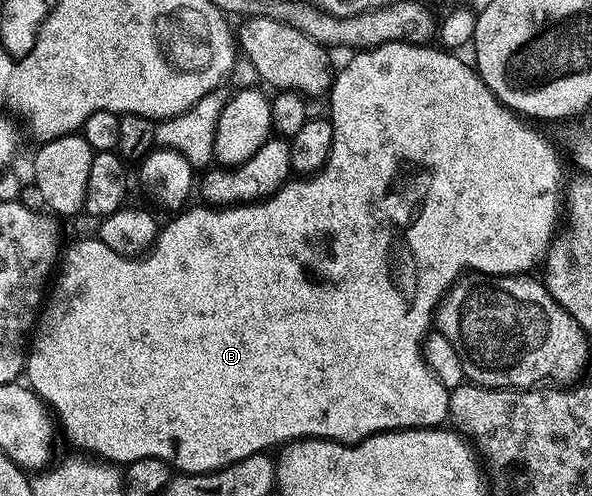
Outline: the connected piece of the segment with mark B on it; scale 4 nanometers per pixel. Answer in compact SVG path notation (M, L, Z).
M390 42L390 43L389 43L389 44L381 44L381 45L380 45L380 46L376 46L376 47L375 47L375 49L374 49L374 50L361 50L361 51L358 51L358 52L355 52L355 53L352 53L352 54L351 54L351 55L350 55L350 56L351 56L351 57L352 57L352 58L351 58L351 59L349 59L349 60L348 60L348 62L347 62L347 63L345 63L345 64L344 64L344 66L343 66L343 67L341 67L341 68L340 68L340 70L339 70L339 67L338 67L338 70L337 70L337 73L336 73L336 74L335 74L335 75L334 75L334 78L333 78L333 81L332 81L332 84L331 84L331 88L330 88L330 91L329 91L329 99L330 99L330 98L331 98L331 111L329 111L329 117L330 117L330 120L331 120L331 127L332 127L332 128L333 128L333 144L332 144L332 145L331 145L331 151L330 151L330 152L329 152L329 156L328 156L328 157L327 157L327 163L326 163L326 164L325 164L325 165L324 165L324 166L322 166L322 167L321 167L321 168L320 168L320 169L319 169L319 170L316 170L316 171L315 171L315 173L314 173L314 174L312 174L312 175L310 175L310 176L303 176L303 177L300 177L300 178L299 178L299 179L298 179L298 180L299 180L299 181L300 181L300 182L295 182L295 181L296 181L296 180L289 180L289 181L287 181L287 183L286 183L286 184L285 184L285 185L283 185L283 187L281 187L281 188L280 188L280 189L279 189L279 190L278 190L278 192L276 192L276 194L272 194L272 195L271 195L271 197L270 197L270 198L265 198L265 199L263 199L263 201L261 201L261 202L253 202L253 203L250 203L250 204L244 204L244 205L241 205L241 206L229 206L229 207L226 207L226 208L208 208L208 207L207 207L207 206L206 206L206 205L203 205L203 204L199 204L199 207L197 207L197 208L196 208L196 210L191 210L191 209L192 209L192 208L187 208L187 209L184 209L184 210L183 210L183 211L182 211L182 212L179 212L179 213L176 213L176 214L175 214L175 215L174 215L174 217L172 217L172 218L175 218L175 219L173 219L173 220L172 220L172 222L171 222L171 223L169 223L169 224L168 224L168 226L167 226L167 223L166 223L166 225L164 225L164 226L163 226L163 227L162 227L162 229L160 229L160 232L159 232L159 236L158 236L158 238L156 238L156 240L155 240L155 244L154 244L154 246L152 246L152 247L151 247L151 249L150 249L150 251L149 251L149 253L148 253L148 254L147 254L147 255L146 255L146 256L140 256L140 257L137 257L137 258L126 258L126 257L125 257L125 256L121 256L121 255L120 255L120 254L118 254L118 253L117 253L117 252L113 252L113 248L109 248L109 247L108 247L108 246L106 246L106 244L105 244L105 243L104 243L104 242L100 242L100 241L99 241L99 239L98 239L98 237L95 237L95 236L91 236L91 238L83 238L83 239L81 239L81 240L80 240L80 242L75 242L75 243L73 243L73 244L72 244L72 246L71 246L71 247L69 247L69 248L68 248L68 250L67 250L67 247L66 247L66 249L64 249L64 250L63 250L63 251L62 251L62 254L61 254L61 265L60 265L60 266L59 266L59 267L58 267L58 270L57 270L57 273L56 273L56 274L55 274L55 275L54 275L54 278L53 278L53 285L52 285L52 286L51 286L51 287L50 287L50 290L49 290L49 300L47 300L47 301L44 301L44 303L43 303L43 305L42 305L42 307L41 307L41 313L40 313L40 315L39 315L39 317L38 317L38 319L37 319L37 321L36 321L36 323L35 323L35 329L34 329L34 331L33 331L33 337L32 337L32 338L31 338L31 339L30 339L30 342L29 342L29 353L28 353L28 356L27 356L27 364L26 364L26 367L25 367L25 382L26 382L26 385L28 385L28 386L30 386L30 387L31 387L31 389L32 389L32 390L34 390L34 391L35 391L35 393L36 393L36 394L38 394L38 395L39 395L39 397L40 397L40 398L42 398L42 399L43 399L43 401L44 401L44 402L46 402L46 403L48 403L48 404L49 404L49 406L50 406L50 409L51 409L51 410L52 410L52 411L53 411L53 414L54 414L54 417L55 417L55 418L56 418L56 419L57 419L57 422L58 422L58 425L59 425L59 426L60 426L60 427L61 427L61 430L62 430L62 433L63 433L63 430L64 430L64 432L65 432L65 433L67 433L67 434L68 434L68 436L69 436L69 437L71 437L71 438L72 438L72 440L73 440L73 441L75 441L75 442L76 442L76 444L77 444L77 445L79 445L79 446L80 446L80 448L81 448L81 449L83 449L83 450L80 450L80 451L83 451L83 452L90 452L90 453L91 453L91 454L92 454L92 455L95 455L95 456L98 456L98 457L99 457L99 458L100 458L100 459L103 459L103 460L106 460L106 461L108 461L108 462L110 462L110 463L112 463L112 464L126 464L126 463L128 463L128 462L132 462L132 461L133 461L133 460L145 460L145 459L146 459L146 458L160 458L160 459L161 459L161 460L165 460L165 461L166 461L166 462L168 462L168 464L169 464L169 465L170 465L170 466L171 466L171 467L173 467L173 468L174 468L174 469L175 469L175 470L176 470L176 471L178 471L178 473L181 473L181 474L204 474L204 473L205 473L205 472L213 472L213 471L214 471L214 470L220 470L220 469L221 469L221 468L225 468L225 467L226 467L226 466L228 466L228 465L229 465L229 464L233 464L233 463L234 463L234 462L236 462L236 461L237 461L237 460L245 460L245 456L253 456L253 455L254 455L254 454L261 454L261 453L264 453L264 452L267 452L267 451L270 451L270 450L271 450L271 449L272 449L272 448L271 448L271 447L270 447L270 446L275 446L275 447L274 447L274 448L279 448L279 447L282 447L282 446L283 446L283 445L284 445L284 444L286 444L286 443L289 443L289 442L294 442L294 441L296 441L296 440L298 440L298 439L301 439L301 438L328 438L328 440L330 440L330 441L331 441L331 442L346 442L346 443L348 443L348 444L354 444L354 443L356 443L356 442L361 442L361 441L363 441L363 439L365 439L365 438L371 438L371 437L373 437L373 436L374 436L374 435L375 435L375 434L385 434L385 433L387 433L387 431L389 431L389 430L418 430L418 429L420 429L420 428L439 428L439 427L442 427L442 426L443 426L443 425L444 425L444 423L446 423L446 422L447 422L447 421L448 421L448 417L447 417L447 413L448 413L448 412L449 412L449 396L450 396L450 395L451 395L451 391L449 391L449 390L446 390L446 388L444 388L444 386L442 386L442 384L441 384L441 383L439 383L439 381L438 381L438 380L437 380L437 376L433 376L433 372L432 372L432 371L431 371L431 369L430 369L430 368L428 368L428 367L427 367L427 365L426 365L426 364L425 364L425 363L424 363L424 361L423 361L423 355L422 355L422 353L421 353L421 345L422 345L422 344L423 344L423 342L424 342L424 340L425 340L425 339L426 339L426 337L427 337L427 335L428 335L428 333L429 333L429 331L430 331L430 330L431 330L431 329L432 329L432 326L433 326L433 313L434 313L434 312L435 312L435 310L436 310L436 308L437 308L437 305L438 305L438 303L439 303L439 301L440 301L440 299L441 299L441 298L442 298L442 296L443 296L443 294L445 294L445 293L446 293L446 292L447 292L447 291L448 291L448 290L449 290L449 289L450 289L450 288L451 288L451 287L452 287L452 286L453 286L453 285L454 285L454 282L455 282L455 279L456 279L456 278L457 278L457 277L458 277L458 276L459 276L459 275L462 275L462 274L463 274L463 273L464 273L464 272L474 272L474 273L476 273L476 274L513 274L513 275L517 275L517 274L527 274L527 273L528 273L528 272L531 272L531 271L534 271L534 270L531 270L531 269L533 269L533 268L534 268L534 266L535 266L535 265L537 265L537 264L538 264L538 262L539 262L539 265L540 265L540 263L542 263L542 262L543 262L543 261L544 261L544 258L545 258L545 255L546 255L546 253L547 253L547 251L548 251L548 249L549 249L549 247L550 247L550 244L551 244L551 240L552 240L552 237L553 237L553 235L554 235L554 234L555 234L555 233L556 233L556 230L557 230L557 222L556 222L556 226L555 226L555 216L556 216L556 214L557 214L557 202L558 202L558 200L559 200L559 203L560 203L560 200L561 200L561 194L560 194L560 190L561 190L561 182L560 182L560 186L559 186L559 158L558 158L558 156L557 156L557 155L555 155L555 150L554 150L554 148L553 148L553 147L551 147L551 146L550 146L550 144L549 144L549 143L547 143L547 142L546 142L546 140L545 140L545 139L543 139L543 138L542 138L542 136L541 136L541 135L539 135L539 134L538 134L538 132L537 132L537 131L535 131L535 130L534 130L534 128L533 128L533 127L531 127L531 126L526 126L526 124L527 124L527 125L531 125L531 124L528 124L528 123L527 123L527 122L526 122L526 121L524 121L524 119L523 119L523 118L522 118L522 117L520 117L520 115L518 115L518 114L516 114L516 113L515 113L515 111L513 111L513 110L511 110L511 109L510 109L510 108L508 108L508 107L507 107L507 106L505 106L505 105L503 105L503 103L502 103L502 102L499 102L499 101L498 101L498 100L497 100L497 99L496 99L496 98L495 98L495 94L494 94L494 92L493 92L493 91L492 91L492 90L491 90L491 89L489 89L489 88L488 88L488 87L487 87L487 86L486 86L486 84L484 84L484 83L483 83L483 81L481 81L481 80L480 80L480 78L479 78L479 72L478 72L478 70L476 70L476 69L475 69L475 67L474 67L474 65L471 65L471 64L468 64L468 63L467 63L467 66L466 66L466 64L465 64L465 63L463 63L463 62L462 62L462 60L461 60L461 59L459 59L459 58L458 58L458 56L457 56L457 55L455 55L455 54L458 54L458 53L455 53L455 52L448 52L448 51L447 51L447 50L446 50L446 49L443 49L443 48L438 48L438 49L439 49L439 50L434 50L434 48L433 48L433 47L434 47L434 45L431 45L431 44L428 44L428 45L426 45L426 46L417 46L417 45L414 45L414 44L412 44L412 43L409 43L409 42Z

